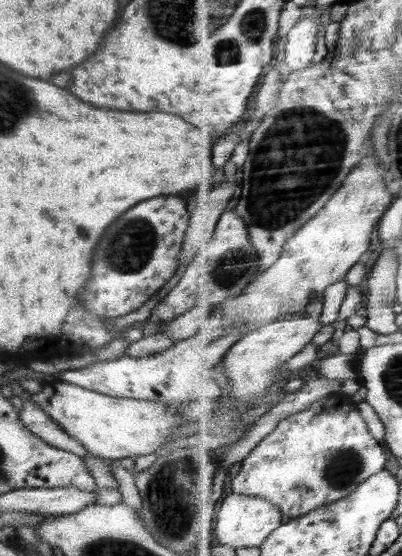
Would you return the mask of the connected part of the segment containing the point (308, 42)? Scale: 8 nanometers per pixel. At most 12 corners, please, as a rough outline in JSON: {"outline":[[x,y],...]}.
{"outline":[[303,18],[288,37],[286,64],[310,68],[318,52],[318,22]]}

